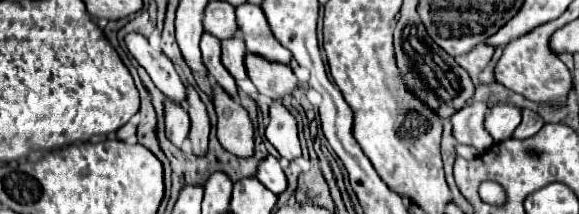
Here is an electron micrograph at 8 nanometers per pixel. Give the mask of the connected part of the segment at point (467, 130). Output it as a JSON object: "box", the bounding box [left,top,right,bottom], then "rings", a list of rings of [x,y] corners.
{"box":[452,102,494,152],"rings":[[[477,102],[464,106],[460,112],[456,112],[452,122],[452,136],[458,144],[470,144],[478,148],[480,152],[486,152],[494,145],[494,140],[484,127],[487,105]]]}

